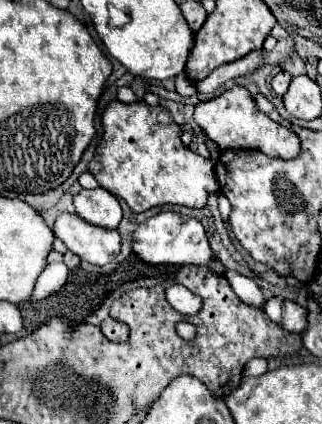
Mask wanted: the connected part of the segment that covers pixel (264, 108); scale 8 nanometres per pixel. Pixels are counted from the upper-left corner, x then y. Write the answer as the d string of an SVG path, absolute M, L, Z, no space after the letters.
M257 94L257 96L255 96L255 102L257 102L257 106L259 106L259 110L261 110L263 114L269 114L269 118L271 118L271 120L277 122L278 124L285 124L285 126L293 128L289 122L285 122L285 120L283 120L283 118L277 114L275 106L273 106L273 104L271 104L271 102L269 102L269 100L263 96L263 94Z

